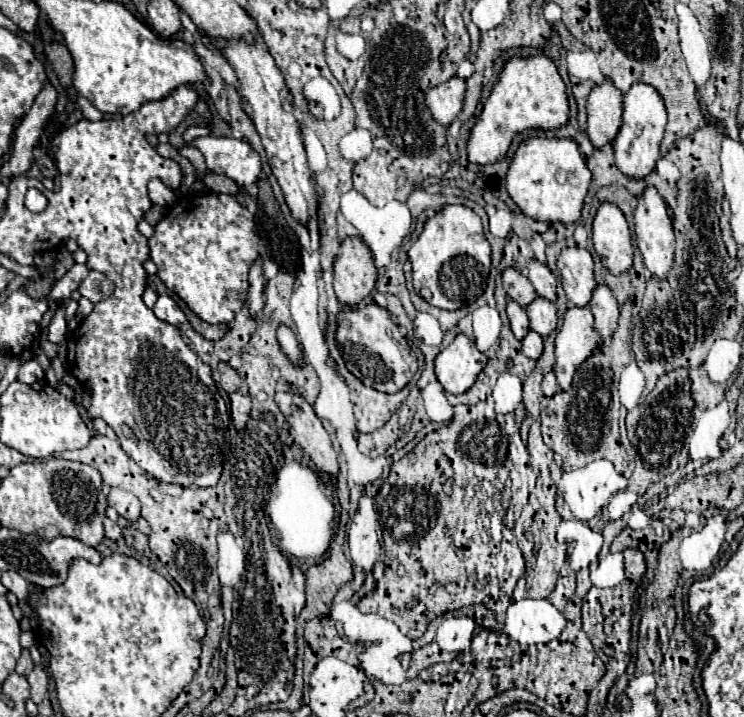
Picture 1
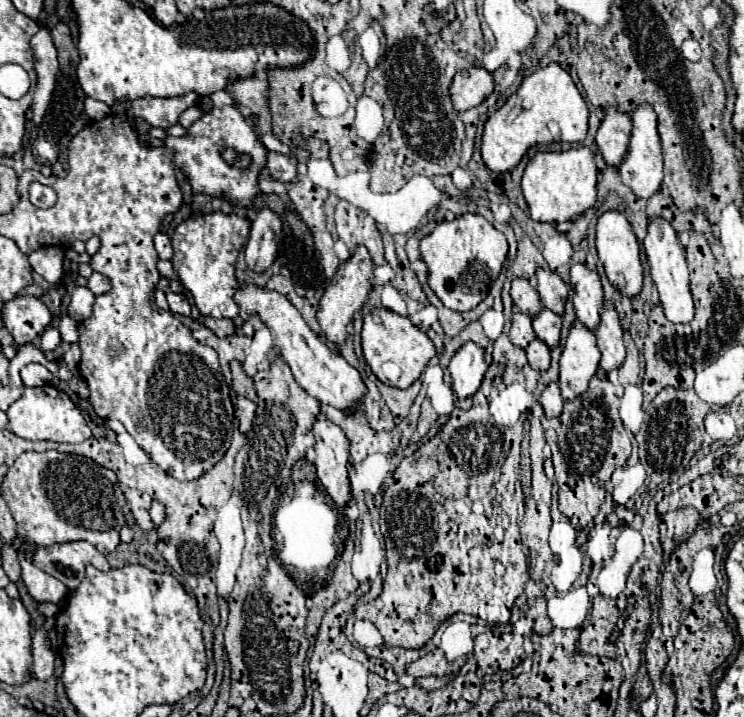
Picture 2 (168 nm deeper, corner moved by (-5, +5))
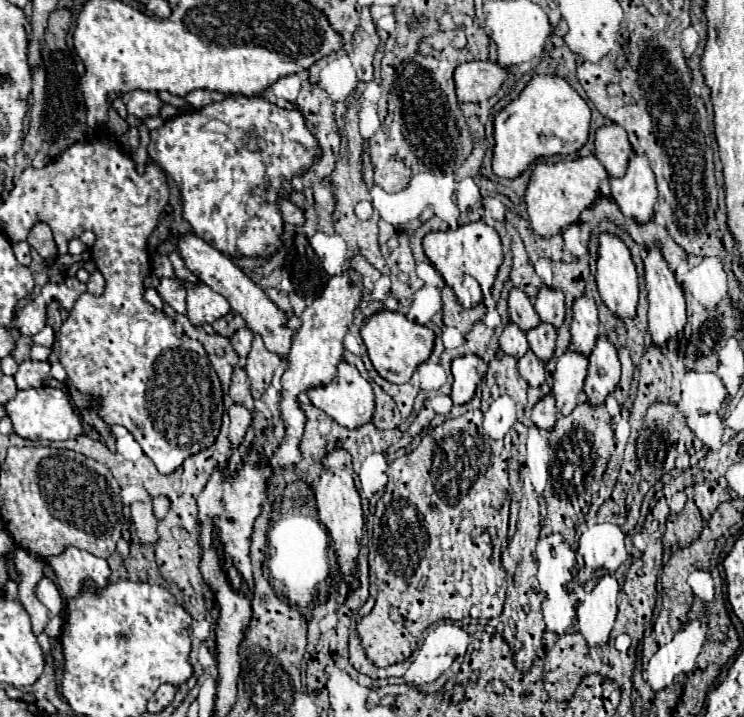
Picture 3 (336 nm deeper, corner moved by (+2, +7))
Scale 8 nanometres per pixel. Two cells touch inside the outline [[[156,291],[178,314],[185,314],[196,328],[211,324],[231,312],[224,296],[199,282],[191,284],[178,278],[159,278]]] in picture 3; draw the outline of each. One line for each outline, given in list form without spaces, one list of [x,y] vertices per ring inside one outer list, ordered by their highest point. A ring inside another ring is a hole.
[[[159,278],[156,291],[166,304],[169,304],[178,314],[187,314],[187,291],[185,281],[178,278]]]
[[[185,281],[185,288],[187,291],[187,314],[185,315],[196,328],[201,328],[204,324],[212,325],[213,322],[231,312],[228,300],[203,282],[194,285]]]

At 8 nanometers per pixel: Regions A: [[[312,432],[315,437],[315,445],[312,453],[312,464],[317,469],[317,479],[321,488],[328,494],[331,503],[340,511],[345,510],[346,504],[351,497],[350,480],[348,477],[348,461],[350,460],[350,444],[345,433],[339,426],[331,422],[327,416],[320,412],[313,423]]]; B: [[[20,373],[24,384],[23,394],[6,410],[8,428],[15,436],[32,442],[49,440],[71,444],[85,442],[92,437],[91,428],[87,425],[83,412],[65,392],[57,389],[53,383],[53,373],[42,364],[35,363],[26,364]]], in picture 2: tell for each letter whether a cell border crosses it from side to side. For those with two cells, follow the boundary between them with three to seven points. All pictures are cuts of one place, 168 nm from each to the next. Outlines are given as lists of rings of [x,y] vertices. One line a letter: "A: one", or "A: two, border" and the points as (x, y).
A: one
B: two, border (53, 383), (48, 382), (43, 385), (24, 387)

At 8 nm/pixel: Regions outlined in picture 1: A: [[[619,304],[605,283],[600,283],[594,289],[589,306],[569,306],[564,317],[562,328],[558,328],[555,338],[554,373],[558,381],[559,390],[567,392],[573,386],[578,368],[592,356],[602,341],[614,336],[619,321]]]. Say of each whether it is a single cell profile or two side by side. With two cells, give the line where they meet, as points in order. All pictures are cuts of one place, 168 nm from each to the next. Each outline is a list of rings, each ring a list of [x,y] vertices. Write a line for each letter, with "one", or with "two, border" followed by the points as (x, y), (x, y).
A: two, border (589, 306), (589, 311), (593, 317), (592, 326), (602, 340)

